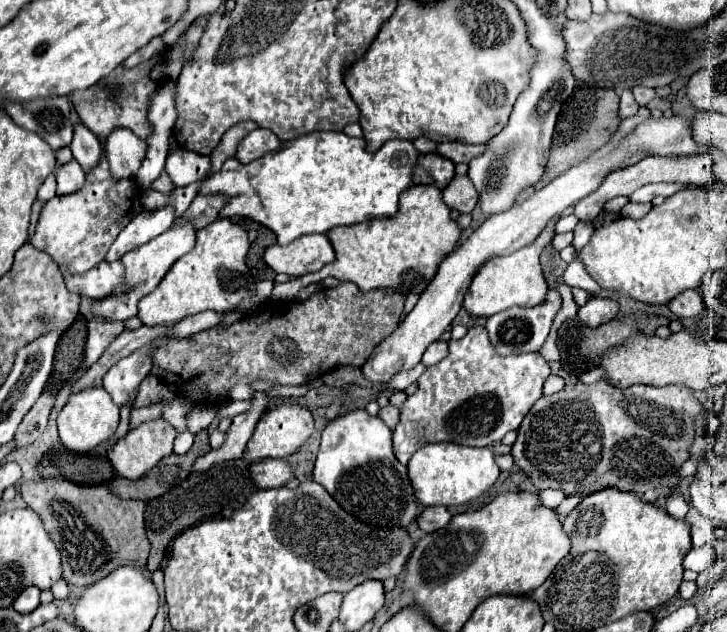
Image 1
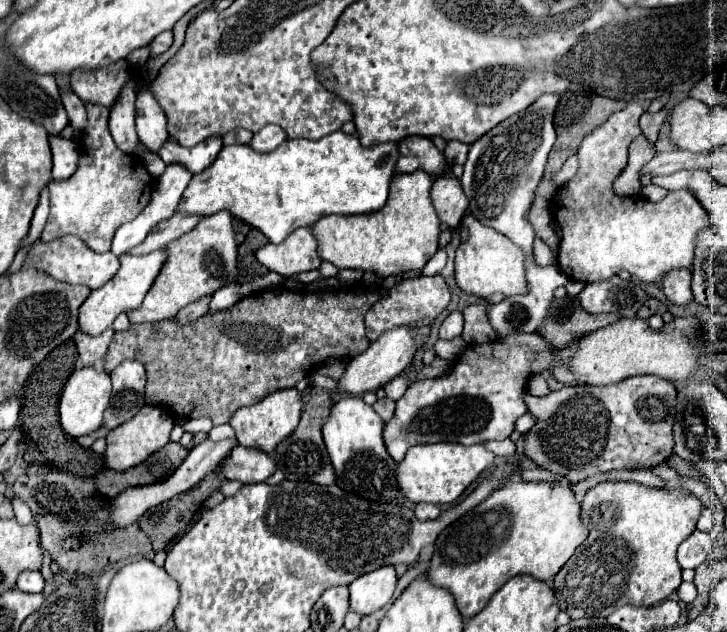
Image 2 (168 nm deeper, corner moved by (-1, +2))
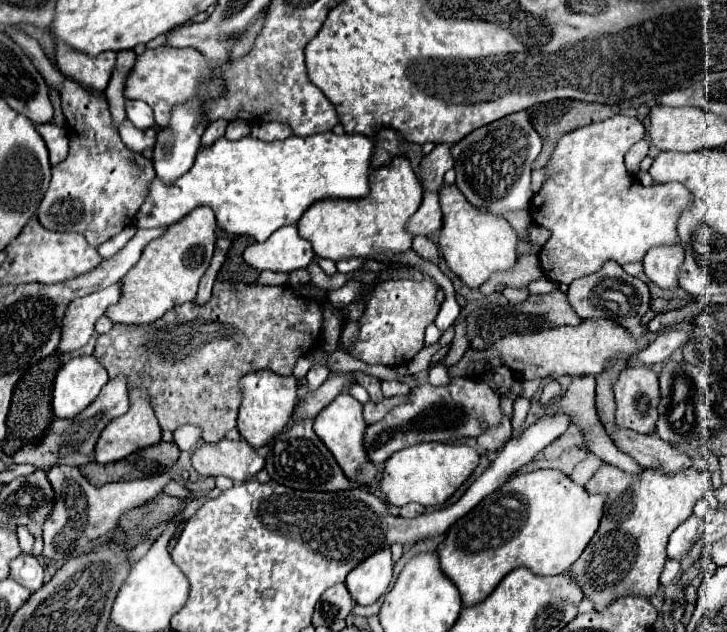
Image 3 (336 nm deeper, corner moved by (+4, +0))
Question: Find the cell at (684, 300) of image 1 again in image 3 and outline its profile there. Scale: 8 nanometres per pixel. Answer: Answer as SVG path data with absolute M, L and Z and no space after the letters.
M659 246L647 252L643 260L645 276L663 290L673 290L679 284L683 264L683 246Z

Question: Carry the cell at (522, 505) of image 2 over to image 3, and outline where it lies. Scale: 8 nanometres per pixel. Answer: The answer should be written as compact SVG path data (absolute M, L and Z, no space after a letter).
M559 470L515 474L449 528L439 550L441 570L457 586L463 606L481 604L511 570L521 566L537 576L563 574L597 532L603 502L603 494L587 494Z

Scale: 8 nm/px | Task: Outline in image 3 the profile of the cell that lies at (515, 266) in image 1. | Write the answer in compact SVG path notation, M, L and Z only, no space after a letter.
M443 186L443 190L439 190L439 200L443 210L439 248L445 256L447 266L461 278L467 288L479 288L491 278L491 274L509 272L515 266L515 246L519 240L507 220L469 206L455 186Z

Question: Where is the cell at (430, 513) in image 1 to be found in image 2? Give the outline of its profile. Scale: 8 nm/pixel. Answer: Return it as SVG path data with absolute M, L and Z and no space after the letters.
M416 504L414 508L414 514L418 520L434 520L436 516L440 516L440 506L436 504Z

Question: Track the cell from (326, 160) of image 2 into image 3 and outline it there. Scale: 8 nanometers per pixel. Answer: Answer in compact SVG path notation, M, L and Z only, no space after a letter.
M321 132L307 138L289 136L283 142L261 142L251 136L243 140L227 140L219 138L213 146L201 148L197 152L193 168L181 176L171 186L165 186L155 178L151 182L151 192L147 202L137 212L137 228L155 228L155 226L171 226L185 218L185 214L193 212L199 206L213 208L217 216L219 228L231 234L247 234L253 236L257 242L265 242L277 228L287 224L297 224L303 212L315 204L317 200L359 200L369 196L369 172L371 172L371 158L375 142L361 134L343 134L337 136L333 132Z

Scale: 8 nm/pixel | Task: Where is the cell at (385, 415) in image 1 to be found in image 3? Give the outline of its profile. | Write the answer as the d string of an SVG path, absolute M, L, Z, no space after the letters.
M395 396L395 398L383 398L381 402L367 402L365 406L363 406L363 416L365 416L365 422L367 424L375 424L375 422L379 422L393 406L397 406L397 404L401 404L405 398L403 396Z

